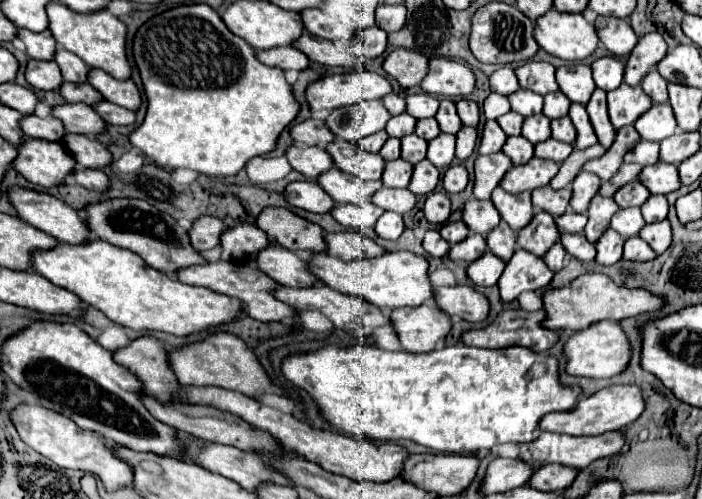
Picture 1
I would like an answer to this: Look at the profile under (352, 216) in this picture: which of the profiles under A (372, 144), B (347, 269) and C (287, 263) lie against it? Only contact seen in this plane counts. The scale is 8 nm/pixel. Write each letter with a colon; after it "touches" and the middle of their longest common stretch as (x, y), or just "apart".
A: apart
B: apart
C: apart

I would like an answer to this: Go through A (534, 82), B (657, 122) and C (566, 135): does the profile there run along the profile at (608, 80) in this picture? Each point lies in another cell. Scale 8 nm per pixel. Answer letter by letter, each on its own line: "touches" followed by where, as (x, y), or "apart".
A: apart
B: apart
C: apart

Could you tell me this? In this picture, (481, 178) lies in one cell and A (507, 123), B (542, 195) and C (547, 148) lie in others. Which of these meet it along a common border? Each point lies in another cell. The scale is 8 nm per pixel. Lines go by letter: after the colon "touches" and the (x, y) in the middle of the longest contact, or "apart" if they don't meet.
A: apart
B: apart
C: apart

